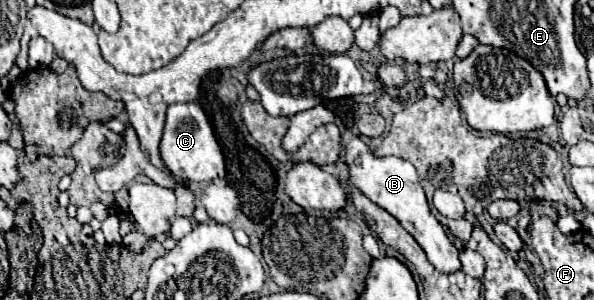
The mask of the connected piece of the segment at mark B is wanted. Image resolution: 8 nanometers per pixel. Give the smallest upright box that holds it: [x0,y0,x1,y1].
[345,137,461,273]

